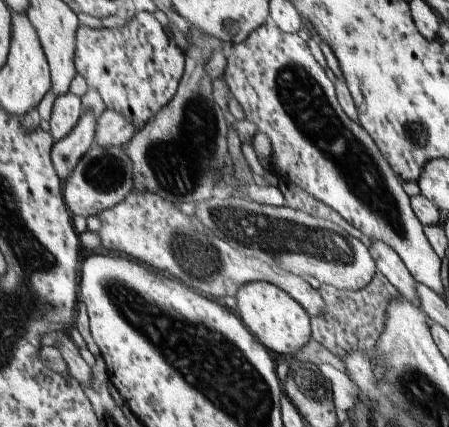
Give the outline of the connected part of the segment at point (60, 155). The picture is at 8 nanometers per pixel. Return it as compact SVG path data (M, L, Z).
M93 110L82 113L73 131L64 139L59 139L56 147L53 148L53 166L62 181L66 181L72 175L78 162L94 146L97 117L98 114Z

